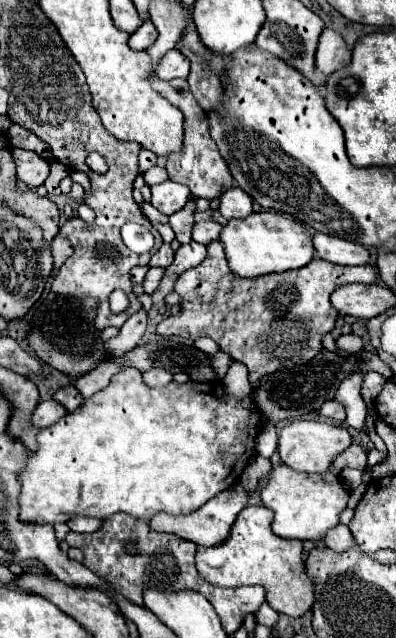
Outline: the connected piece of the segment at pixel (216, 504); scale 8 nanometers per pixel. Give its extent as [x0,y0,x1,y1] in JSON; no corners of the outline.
[152,486,248,546]

